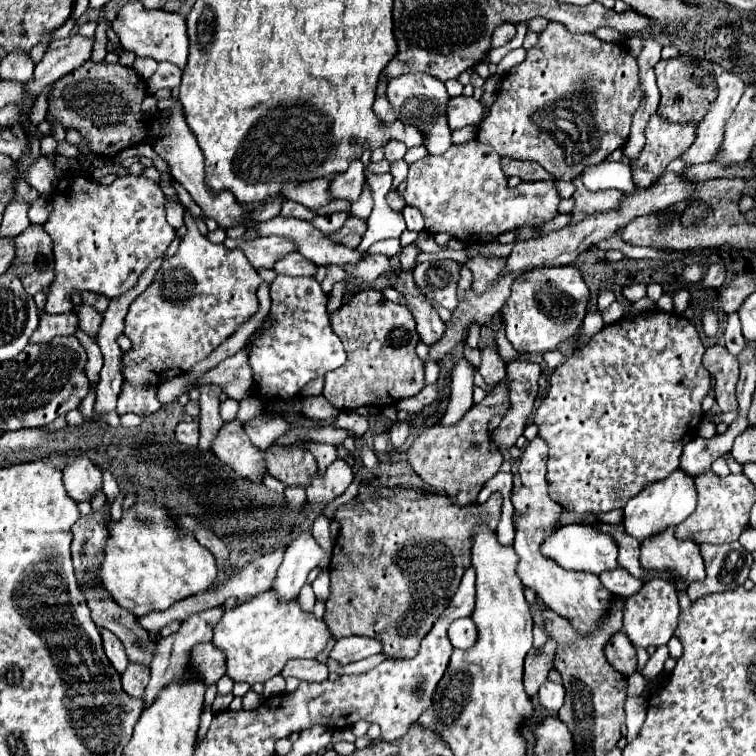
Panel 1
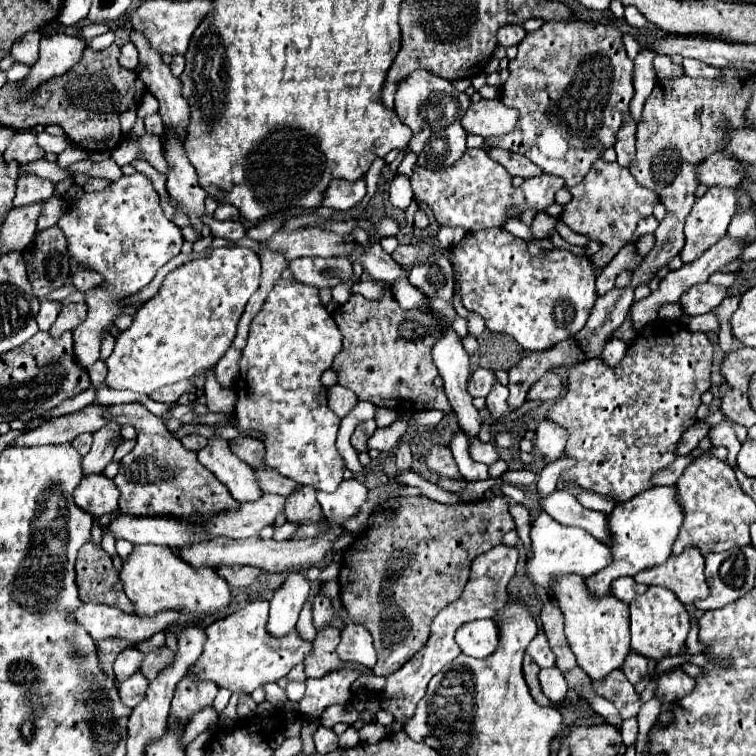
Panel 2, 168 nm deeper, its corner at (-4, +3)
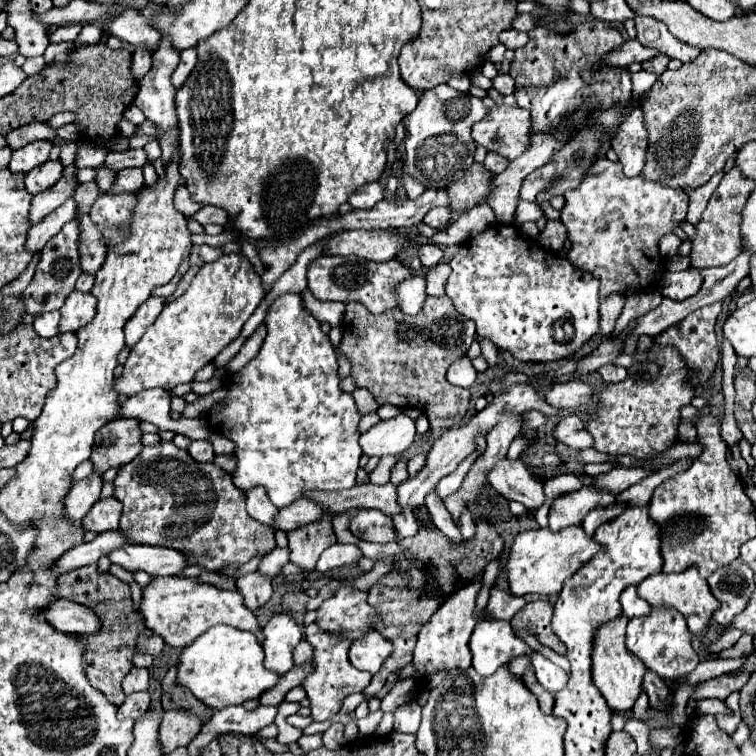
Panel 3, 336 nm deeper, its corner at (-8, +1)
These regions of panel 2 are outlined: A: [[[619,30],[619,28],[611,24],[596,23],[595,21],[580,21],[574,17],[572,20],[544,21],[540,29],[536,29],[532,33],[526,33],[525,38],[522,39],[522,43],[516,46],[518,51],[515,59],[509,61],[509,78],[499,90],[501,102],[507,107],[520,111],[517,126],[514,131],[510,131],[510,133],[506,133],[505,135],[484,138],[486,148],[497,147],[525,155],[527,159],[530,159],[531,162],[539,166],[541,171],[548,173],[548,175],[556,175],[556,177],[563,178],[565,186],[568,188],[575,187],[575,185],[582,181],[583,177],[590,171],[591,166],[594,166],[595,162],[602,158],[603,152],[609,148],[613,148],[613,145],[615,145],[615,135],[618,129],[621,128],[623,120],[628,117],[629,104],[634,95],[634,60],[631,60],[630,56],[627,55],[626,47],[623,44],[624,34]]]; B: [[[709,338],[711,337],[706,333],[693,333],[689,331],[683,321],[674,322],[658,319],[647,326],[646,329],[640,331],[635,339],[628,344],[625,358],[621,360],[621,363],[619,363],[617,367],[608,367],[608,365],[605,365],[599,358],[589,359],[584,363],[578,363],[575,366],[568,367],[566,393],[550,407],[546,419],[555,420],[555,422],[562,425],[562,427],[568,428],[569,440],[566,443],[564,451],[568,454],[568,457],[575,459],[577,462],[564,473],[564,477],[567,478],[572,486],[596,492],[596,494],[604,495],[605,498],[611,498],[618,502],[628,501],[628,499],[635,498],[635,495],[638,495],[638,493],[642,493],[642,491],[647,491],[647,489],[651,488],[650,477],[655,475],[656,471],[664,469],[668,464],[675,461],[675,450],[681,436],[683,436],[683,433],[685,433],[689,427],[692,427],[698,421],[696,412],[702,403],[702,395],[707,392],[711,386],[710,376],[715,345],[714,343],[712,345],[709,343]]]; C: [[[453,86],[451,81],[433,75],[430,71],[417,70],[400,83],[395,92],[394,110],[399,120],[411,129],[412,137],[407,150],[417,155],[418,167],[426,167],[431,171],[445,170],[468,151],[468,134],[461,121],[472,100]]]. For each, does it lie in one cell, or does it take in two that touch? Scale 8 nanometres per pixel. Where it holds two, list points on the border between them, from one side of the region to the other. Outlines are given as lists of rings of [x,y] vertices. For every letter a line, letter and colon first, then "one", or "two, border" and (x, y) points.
A: one
B: one
C: one

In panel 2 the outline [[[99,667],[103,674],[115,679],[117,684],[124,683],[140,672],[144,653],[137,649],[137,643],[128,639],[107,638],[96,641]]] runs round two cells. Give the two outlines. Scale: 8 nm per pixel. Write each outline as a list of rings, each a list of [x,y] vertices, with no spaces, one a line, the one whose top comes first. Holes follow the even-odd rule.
[[[107,638],[96,641],[96,651],[99,658],[99,667],[103,674],[115,679],[114,663],[118,656],[129,648],[136,648],[137,643],[128,639]]]
[[[129,648],[122,651],[114,663],[115,680],[117,684],[124,683],[137,672],[140,672],[141,662],[143,662],[144,653],[137,648]]]

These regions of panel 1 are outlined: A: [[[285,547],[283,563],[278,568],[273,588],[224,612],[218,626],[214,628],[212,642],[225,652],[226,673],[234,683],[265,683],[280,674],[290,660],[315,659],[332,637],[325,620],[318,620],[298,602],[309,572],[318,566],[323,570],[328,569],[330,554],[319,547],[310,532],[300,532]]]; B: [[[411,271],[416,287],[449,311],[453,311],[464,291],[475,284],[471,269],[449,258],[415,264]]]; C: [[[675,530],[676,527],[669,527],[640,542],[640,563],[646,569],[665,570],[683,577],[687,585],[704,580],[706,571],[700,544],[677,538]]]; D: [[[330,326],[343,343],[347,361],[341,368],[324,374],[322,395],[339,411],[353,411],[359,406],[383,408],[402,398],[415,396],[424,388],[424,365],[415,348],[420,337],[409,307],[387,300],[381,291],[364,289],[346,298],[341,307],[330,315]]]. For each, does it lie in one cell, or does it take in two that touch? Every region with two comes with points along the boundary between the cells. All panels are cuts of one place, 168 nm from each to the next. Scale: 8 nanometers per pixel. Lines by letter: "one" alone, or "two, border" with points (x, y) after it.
A: two, border (272, 589), (282, 599), (297, 599)
B: two, border (462, 266), (459, 270), (457, 282), (458, 298)
C: one
D: one

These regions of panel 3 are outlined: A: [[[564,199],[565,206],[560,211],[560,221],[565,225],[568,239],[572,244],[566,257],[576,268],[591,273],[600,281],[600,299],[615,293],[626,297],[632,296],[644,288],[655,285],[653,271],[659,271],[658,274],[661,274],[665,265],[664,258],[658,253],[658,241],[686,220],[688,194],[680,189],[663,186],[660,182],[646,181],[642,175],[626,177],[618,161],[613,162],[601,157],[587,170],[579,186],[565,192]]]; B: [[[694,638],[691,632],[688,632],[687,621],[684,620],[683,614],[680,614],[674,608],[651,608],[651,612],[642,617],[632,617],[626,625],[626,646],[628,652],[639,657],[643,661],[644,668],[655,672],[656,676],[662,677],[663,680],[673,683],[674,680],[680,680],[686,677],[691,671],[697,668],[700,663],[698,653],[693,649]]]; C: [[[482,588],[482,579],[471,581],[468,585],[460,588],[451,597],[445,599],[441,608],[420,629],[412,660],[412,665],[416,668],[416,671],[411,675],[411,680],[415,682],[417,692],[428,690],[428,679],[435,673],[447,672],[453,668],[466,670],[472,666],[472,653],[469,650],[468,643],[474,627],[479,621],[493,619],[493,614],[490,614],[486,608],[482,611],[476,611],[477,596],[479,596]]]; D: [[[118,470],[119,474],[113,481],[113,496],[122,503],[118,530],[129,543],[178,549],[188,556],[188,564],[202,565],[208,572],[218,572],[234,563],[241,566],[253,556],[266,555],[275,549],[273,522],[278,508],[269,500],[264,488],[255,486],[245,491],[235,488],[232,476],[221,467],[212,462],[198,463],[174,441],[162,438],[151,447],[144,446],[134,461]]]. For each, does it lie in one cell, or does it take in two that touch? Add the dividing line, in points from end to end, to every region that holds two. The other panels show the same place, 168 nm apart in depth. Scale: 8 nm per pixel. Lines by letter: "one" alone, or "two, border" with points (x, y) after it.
A: one
B: one
C: one
D: two, border (243, 491), (246, 510), (261, 523), (272, 526)

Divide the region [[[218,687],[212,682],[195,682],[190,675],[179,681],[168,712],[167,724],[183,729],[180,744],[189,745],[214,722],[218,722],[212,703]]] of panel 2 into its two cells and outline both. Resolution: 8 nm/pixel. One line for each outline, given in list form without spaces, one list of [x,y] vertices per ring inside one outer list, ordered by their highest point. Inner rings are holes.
[[[190,675],[179,681],[168,712],[167,724],[173,729],[184,729],[191,719],[212,706],[218,687],[212,682],[195,682]]]
[[[209,706],[206,710],[202,710],[191,719],[186,728],[184,728],[183,736],[179,739],[180,744],[184,746],[189,745],[194,741],[203,731],[208,730],[208,727],[214,722],[218,722],[218,717],[213,706]]]

